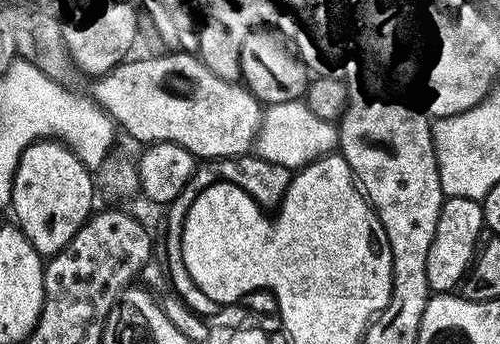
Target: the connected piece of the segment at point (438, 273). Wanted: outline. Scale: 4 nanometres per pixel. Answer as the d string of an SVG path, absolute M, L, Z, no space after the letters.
M465 197L444 198L443 208L437 221L437 229L433 237L433 245L429 245L427 258L427 286L435 293L451 293L462 284L480 246L479 234L484 234L483 205L480 200L466 199Z

